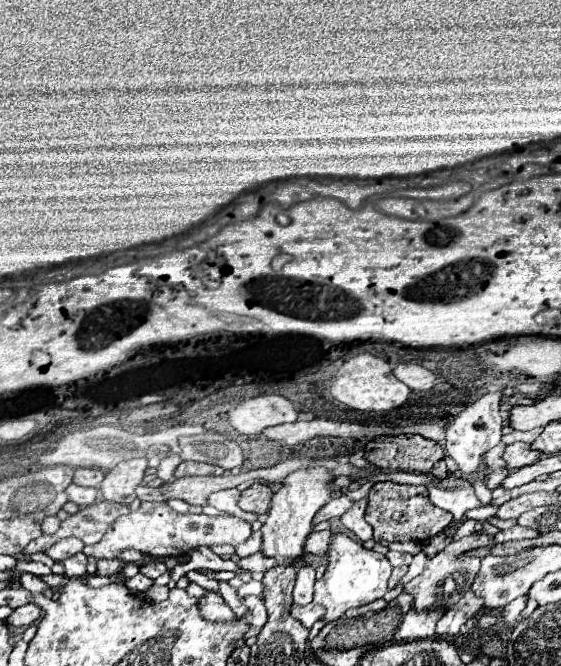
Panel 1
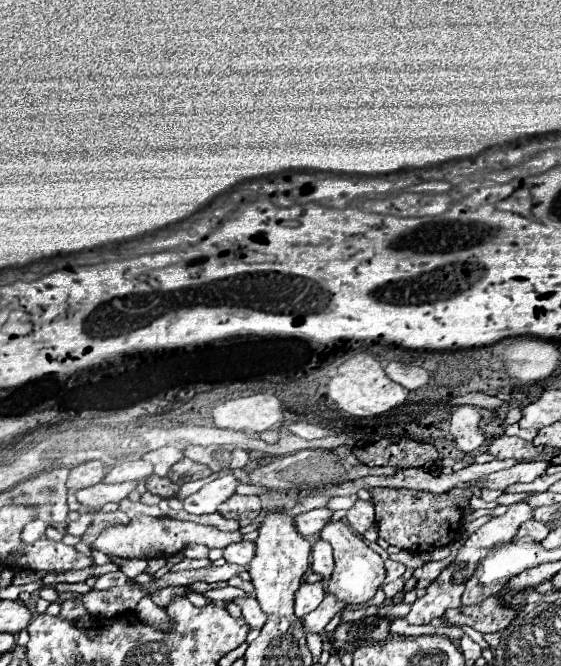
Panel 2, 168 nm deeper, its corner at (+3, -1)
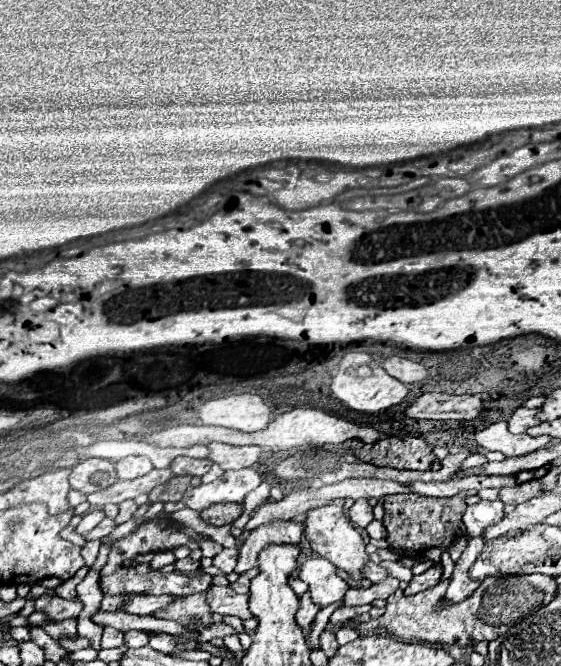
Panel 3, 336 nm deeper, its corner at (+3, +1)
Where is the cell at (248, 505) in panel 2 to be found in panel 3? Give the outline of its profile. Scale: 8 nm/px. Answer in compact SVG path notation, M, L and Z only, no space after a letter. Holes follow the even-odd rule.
M220 504L210 506L208 510L200 510L200 518L212 526L226 526L232 524L242 512L240 504Z

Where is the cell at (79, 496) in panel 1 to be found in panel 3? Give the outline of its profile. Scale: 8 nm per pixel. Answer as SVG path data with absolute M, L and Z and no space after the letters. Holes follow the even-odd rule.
M164 468L164 470L152 470L150 474L134 478L134 480L118 480L116 484L112 484L106 490L88 494L88 502L90 502L90 506L106 506L108 502L120 504L126 498L136 498L140 494L148 494L152 488L166 484L172 476L174 476L172 470Z

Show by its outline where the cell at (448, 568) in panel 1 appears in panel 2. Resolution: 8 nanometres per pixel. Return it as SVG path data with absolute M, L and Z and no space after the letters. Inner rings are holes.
M524 502L508 506L508 512L504 516L488 520L484 526L480 526L458 550L452 566L464 564L464 568L456 570L456 582L466 582L474 572L476 564L482 560L486 552L496 548L498 544L504 544L514 538L518 526L532 518L532 508Z

